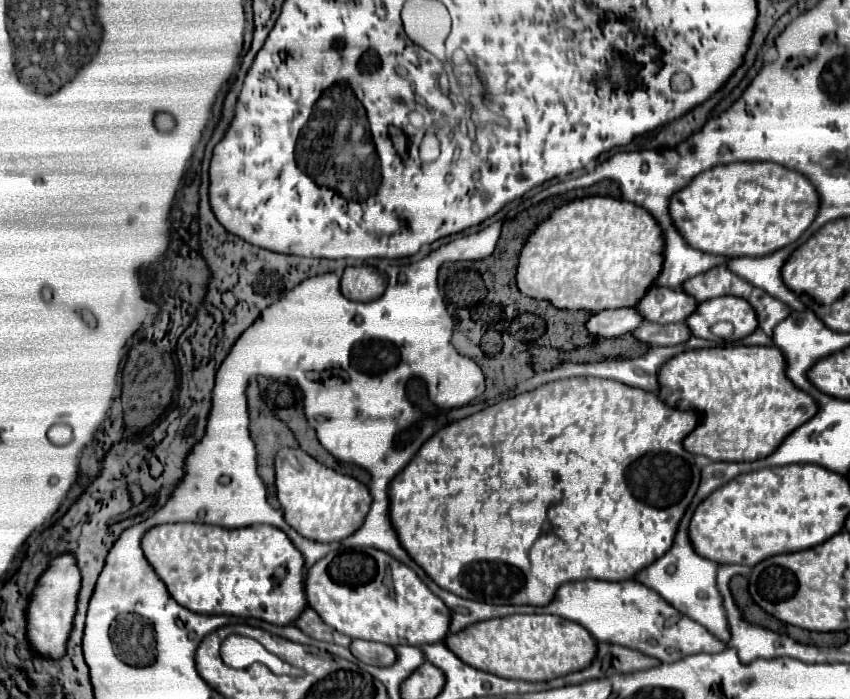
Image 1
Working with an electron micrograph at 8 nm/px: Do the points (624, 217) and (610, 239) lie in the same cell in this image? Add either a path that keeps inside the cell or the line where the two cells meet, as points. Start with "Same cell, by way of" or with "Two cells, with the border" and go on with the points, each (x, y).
Same cell, by way of (624, 229)

